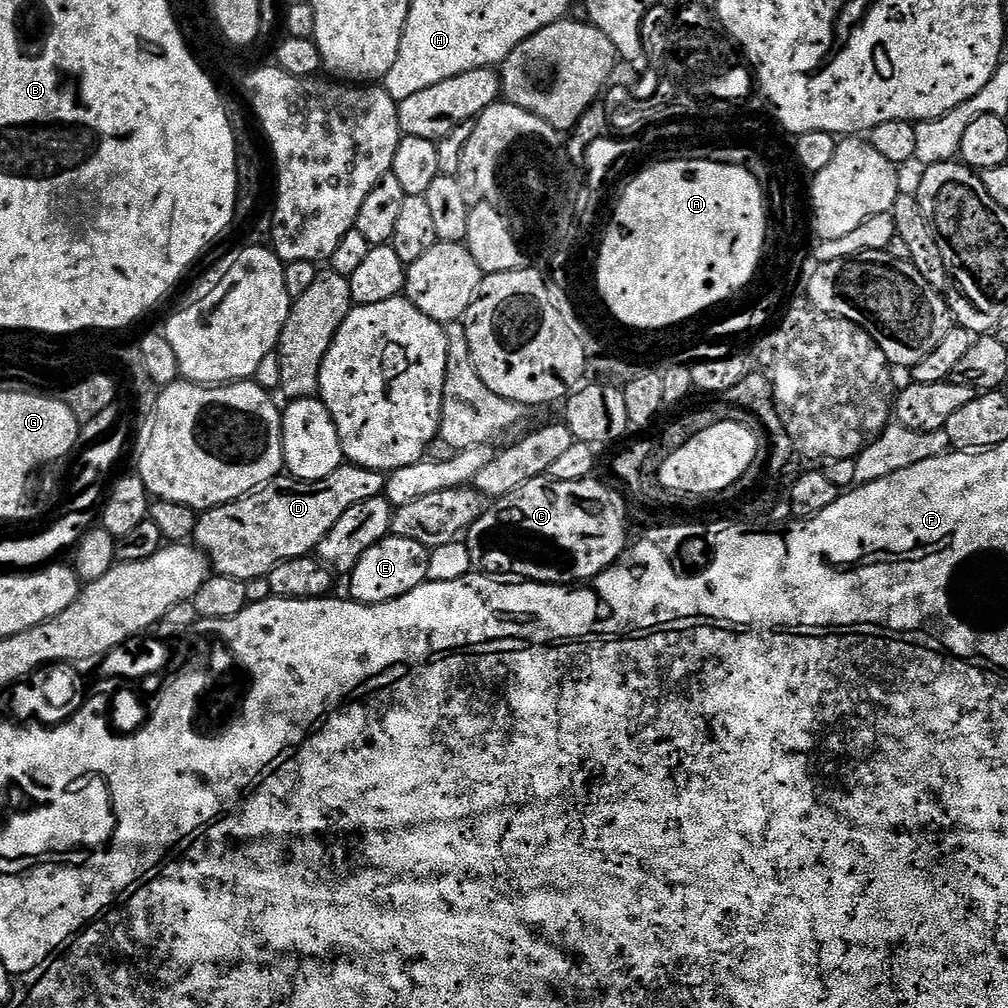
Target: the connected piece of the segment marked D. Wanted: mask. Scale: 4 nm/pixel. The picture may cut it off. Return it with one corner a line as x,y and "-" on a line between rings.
347,462
334,470
334,474
321,480
309,482
277,478
239,502
207,509
212,518
206,520
208,526
195,530
194,540
199,551
204,553
211,571
217,576
235,577
240,551
248,552
252,548
250,541
240,541
240,524
246,531
252,532
266,555
276,556
272,558
284,558
289,553
292,556
306,556
310,550
319,549
322,538
326,538
334,522
338,522
338,518
342,518
350,506
358,506
358,502
381,495
385,479
385,473
359,468
357,464

